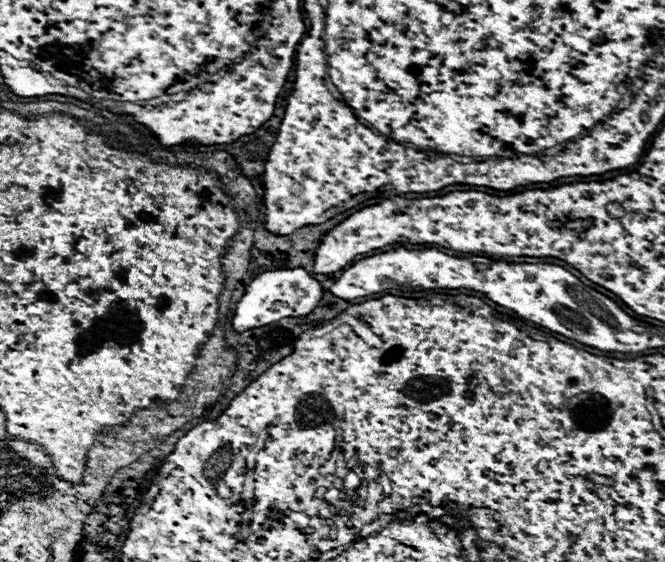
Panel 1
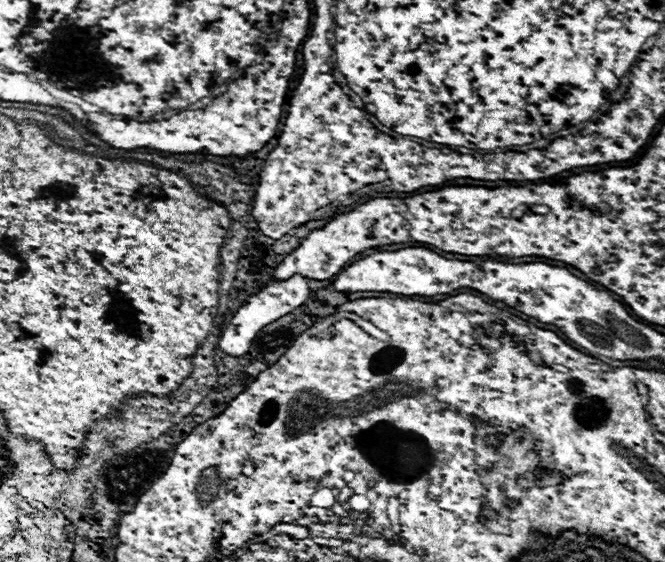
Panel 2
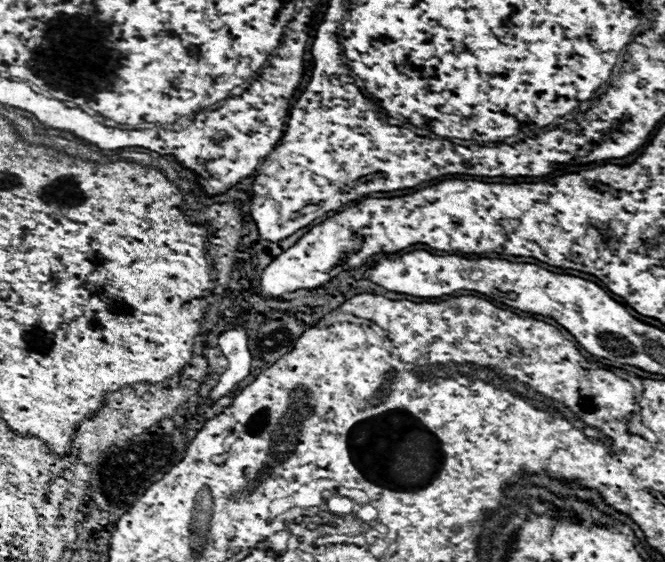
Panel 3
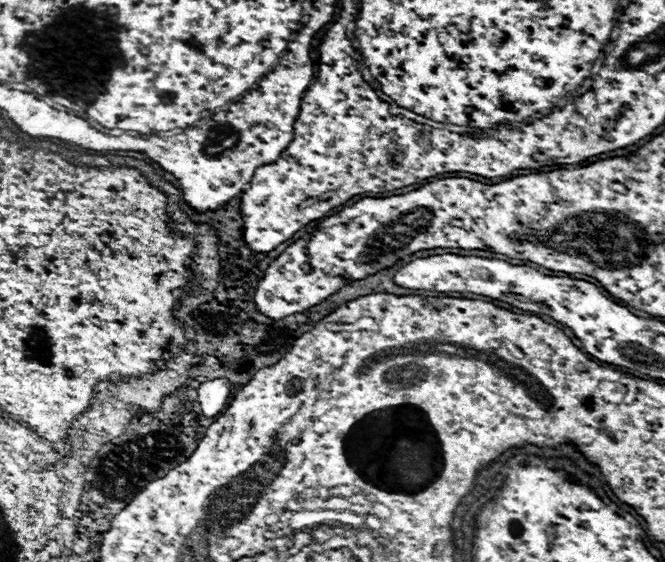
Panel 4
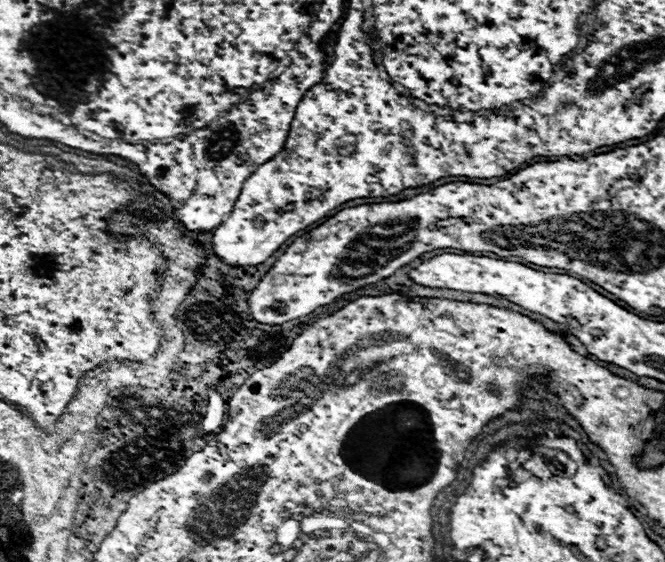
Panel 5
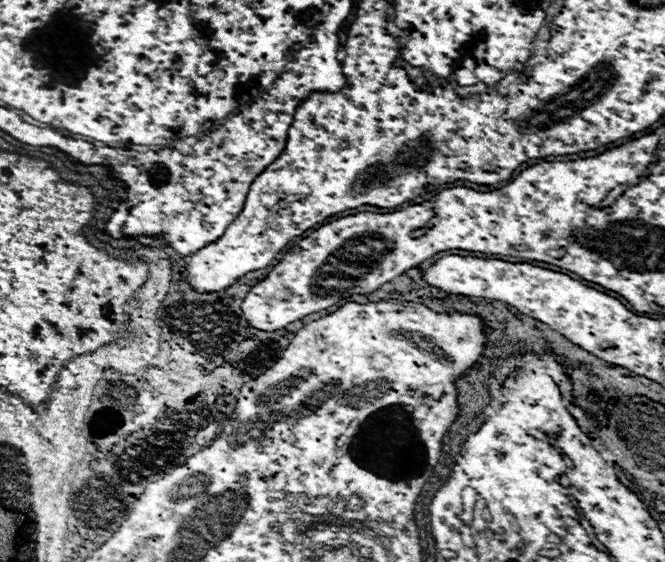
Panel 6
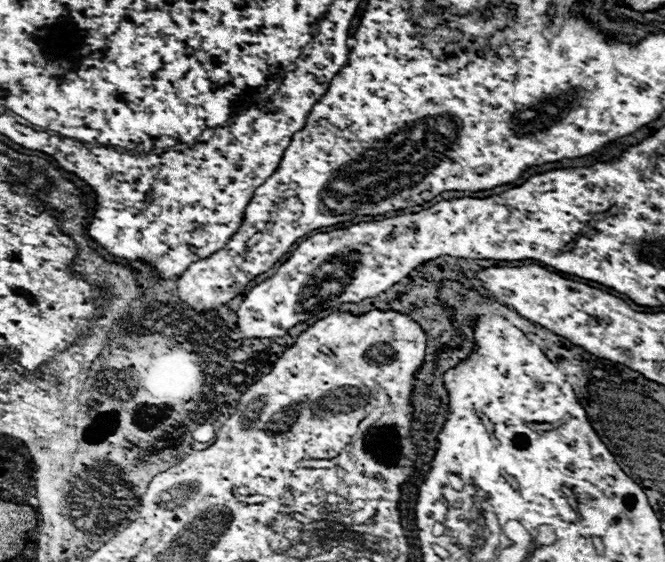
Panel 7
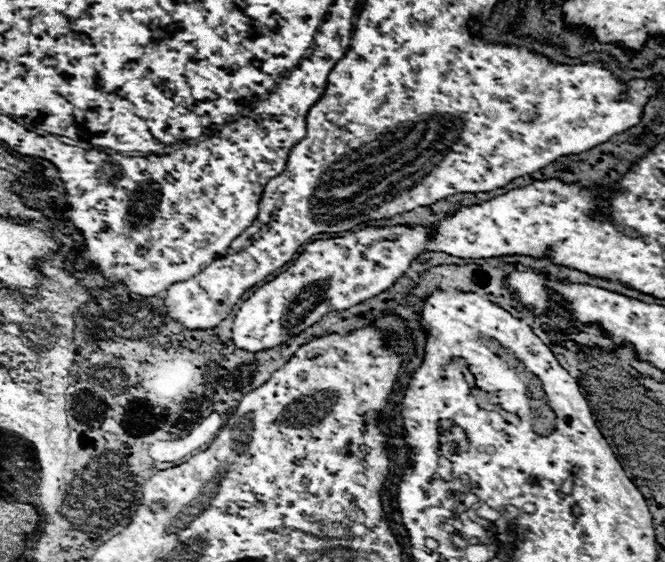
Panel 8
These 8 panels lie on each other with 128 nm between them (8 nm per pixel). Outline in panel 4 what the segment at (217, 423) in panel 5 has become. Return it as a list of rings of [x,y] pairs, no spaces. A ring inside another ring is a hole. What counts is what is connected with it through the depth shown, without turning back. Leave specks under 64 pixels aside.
[[[224,378],[202,382],[198,388],[198,402],[202,406],[202,414],[206,418],[220,416],[230,398],[230,390],[232,390],[232,384]]]

